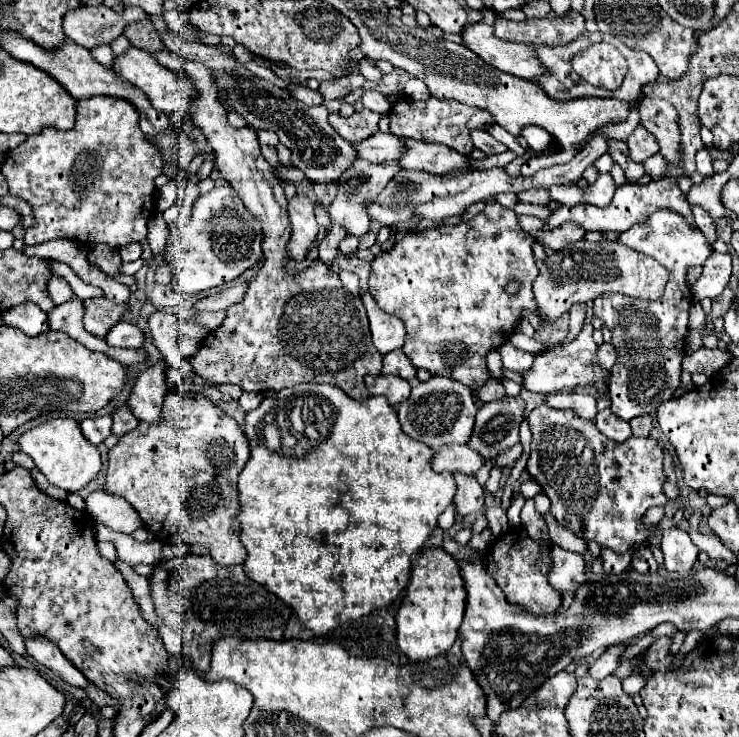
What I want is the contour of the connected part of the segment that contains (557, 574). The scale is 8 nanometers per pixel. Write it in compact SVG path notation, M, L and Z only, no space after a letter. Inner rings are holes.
M559 546L553 548L551 552L553 556L553 566L549 572L549 584L553 588L565 588L575 592L579 584L583 584L585 580L585 560L581 554L577 552L569 552L563 550Z

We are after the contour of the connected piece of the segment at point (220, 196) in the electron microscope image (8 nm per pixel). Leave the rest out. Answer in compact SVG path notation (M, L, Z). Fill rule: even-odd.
M213 188L195 200L191 220L173 240L169 264L175 274L175 288L197 294L231 282L263 256L261 240L261 226L241 204L239 196L231 188Z

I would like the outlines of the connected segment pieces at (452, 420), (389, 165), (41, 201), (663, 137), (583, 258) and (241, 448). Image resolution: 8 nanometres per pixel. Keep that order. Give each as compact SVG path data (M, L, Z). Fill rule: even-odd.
M435 376L429 378L427 382L417 382L411 388L409 398L399 402L397 416L407 436L427 444L433 450L439 450L439 446L443 444L467 444L477 410L479 408L475 404L471 388L467 388L457 380Z
M393 160L381 162L381 164L367 164L367 162L353 162L351 168L347 168L341 178L339 178L339 186L337 186L337 196L331 202L329 214L335 222L343 224L345 230L349 230L355 236L363 236L369 230L369 218L367 212L363 210L363 202L367 202L369 198L373 198L375 194L379 194L379 190L383 190L383 186L397 174L399 164Z
M93 96L79 100L77 122L71 130L45 126L39 134L27 136L23 144L19 144L5 156L1 172L7 178L9 192L17 198L23 198L33 210L35 224L25 230L25 244L69 238L85 242L89 246L107 244L121 248L131 242L147 240L147 222L155 212L157 194L153 180L161 174L161 168L161 154L141 132L137 110L121 98Z
M643 98L639 102L641 126L655 134L659 144L659 152L665 156L667 162L679 162L681 158L681 144L679 144L679 126L677 126L677 110L659 98Z
M609 240L573 242L565 250L553 252L545 260L539 260L537 266L539 266L539 276L533 282L533 294L537 300L537 314L543 320L557 320L563 312L571 308L571 304L579 300L591 300L595 292L597 294L623 292L633 298L655 300L663 294L663 288L667 284L667 268L661 266L655 258ZM595 276L599 276L597 282Z
M169 388L163 396L161 420L157 424L139 422L139 426L129 434L123 434L107 454L109 468L103 490L125 498L159 542L203 544L221 566L241 564L247 558L239 540L239 522L235 522L235 514L239 510L237 478L249 458L249 442L237 422L203 392L189 392L189 398L185 398L177 388Z

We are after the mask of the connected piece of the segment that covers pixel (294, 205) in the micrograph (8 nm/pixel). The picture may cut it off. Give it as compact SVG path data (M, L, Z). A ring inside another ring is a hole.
M295 196L289 202L289 218L291 218L291 240L287 244L289 258L301 262L309 248L315 244L319 234L319 224L315 220L313 204L305 196Z

